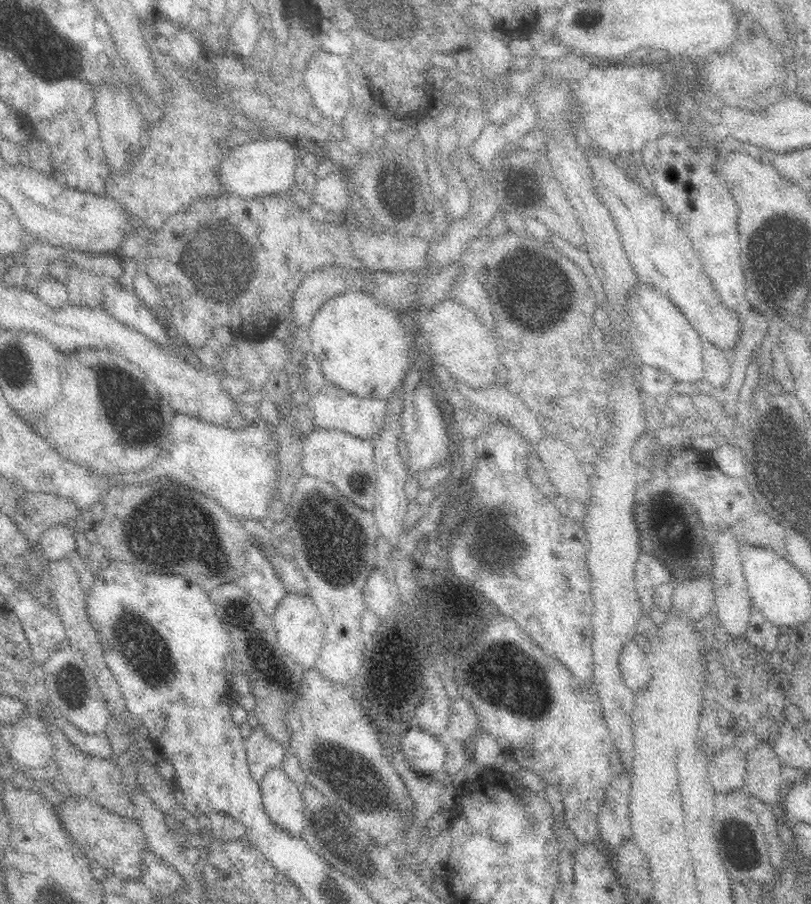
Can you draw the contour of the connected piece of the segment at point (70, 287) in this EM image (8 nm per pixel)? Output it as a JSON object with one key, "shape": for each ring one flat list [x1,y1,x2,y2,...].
{"shape":[[72,266,66,282,69,304,90,309,101,306,103,281,104,275]]}

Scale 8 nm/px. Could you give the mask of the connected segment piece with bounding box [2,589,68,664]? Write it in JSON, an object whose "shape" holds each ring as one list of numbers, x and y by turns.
{"shape":[[16,589,2,599,11,614,19,618,32,658,42,664,48,655,68,644,56,610,38,602,28,590]]}

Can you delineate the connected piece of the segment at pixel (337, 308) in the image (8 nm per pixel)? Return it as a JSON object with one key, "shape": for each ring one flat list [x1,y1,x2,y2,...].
{"shape":[[348,292,328,299,314,316,307,333,303,335,301,348,312,350,314,358,324,370,324,376,338,388,359,398,387,401,403,381,412,359,408,354,410,340,402,329,399,313,396,310,386,310,384,304,380,304,382,303,366,296,364,292]]}

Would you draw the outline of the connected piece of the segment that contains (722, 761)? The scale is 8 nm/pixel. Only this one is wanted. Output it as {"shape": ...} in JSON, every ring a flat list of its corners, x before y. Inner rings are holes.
{"shape":[[735,746,708,754,708,778,714,794,726,794,743,788,746,761,749,753]]}

